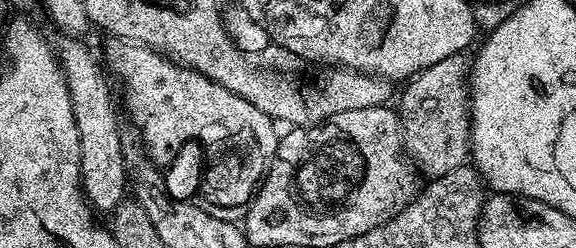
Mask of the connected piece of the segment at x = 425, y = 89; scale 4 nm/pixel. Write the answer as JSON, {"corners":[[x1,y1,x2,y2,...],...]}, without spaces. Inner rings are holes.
{"corners":[[465,52,427,66,401,92,401,142,410,160,419,162,426,177,446,176,471,156,471,60]]}

